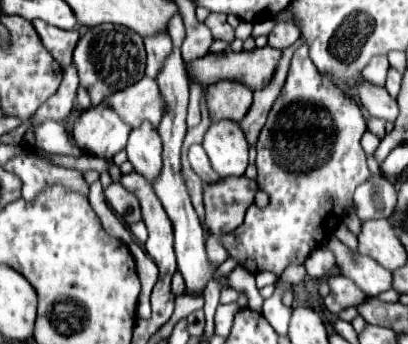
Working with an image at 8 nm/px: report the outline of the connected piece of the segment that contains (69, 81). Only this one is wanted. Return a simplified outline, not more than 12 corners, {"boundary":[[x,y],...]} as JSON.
{"boundary":[[63,69],[57,93],[37,109],[31,125],[63,121],[77,97],[77,69]]}

